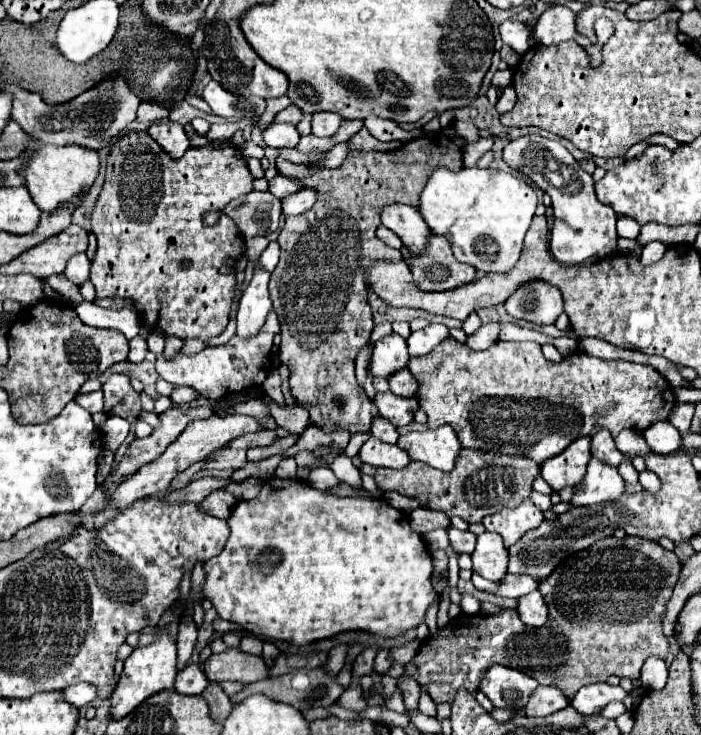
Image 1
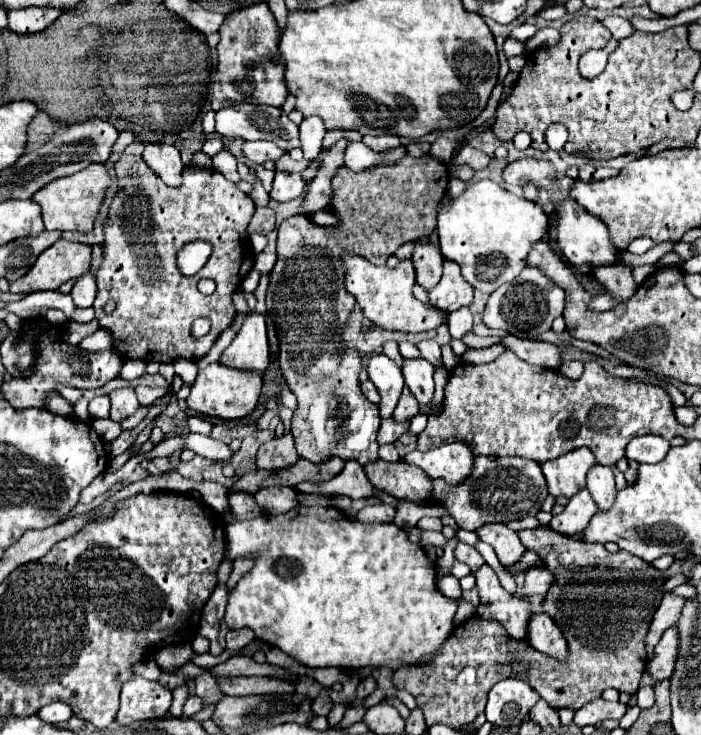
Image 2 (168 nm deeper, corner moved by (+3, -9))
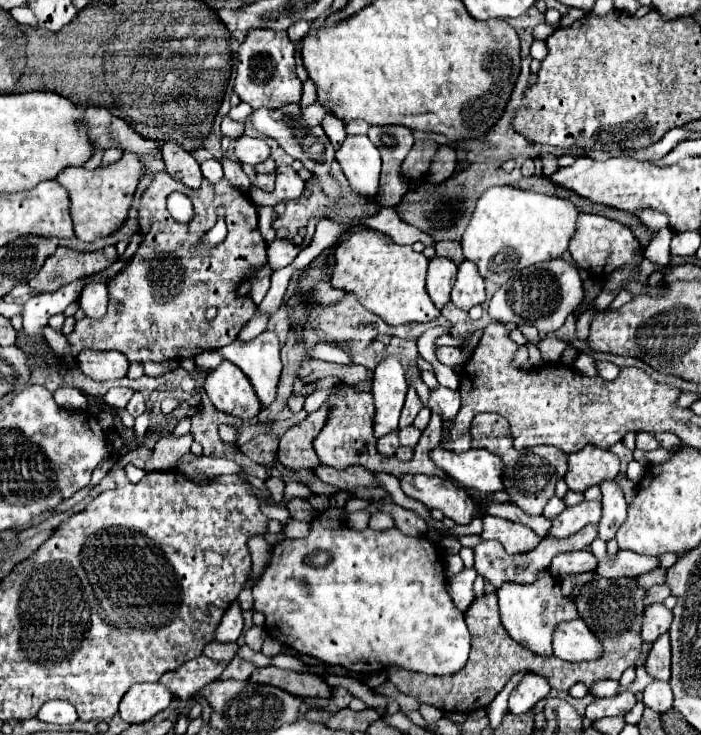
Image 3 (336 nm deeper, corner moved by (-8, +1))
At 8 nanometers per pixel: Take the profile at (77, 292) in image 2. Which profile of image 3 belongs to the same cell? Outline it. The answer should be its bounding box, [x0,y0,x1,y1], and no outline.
[79,282,107,318]

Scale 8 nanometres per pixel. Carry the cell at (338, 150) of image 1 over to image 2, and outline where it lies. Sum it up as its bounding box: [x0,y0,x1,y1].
[270,172,306,202]

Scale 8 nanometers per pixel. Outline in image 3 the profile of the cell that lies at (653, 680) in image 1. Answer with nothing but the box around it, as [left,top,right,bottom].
[643,680,673,712]

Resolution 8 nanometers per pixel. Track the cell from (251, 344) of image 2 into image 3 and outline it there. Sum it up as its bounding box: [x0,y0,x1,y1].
[217,330,281,408]

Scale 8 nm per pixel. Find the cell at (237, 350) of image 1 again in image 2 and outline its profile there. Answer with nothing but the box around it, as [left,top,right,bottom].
[186,362,262,420]

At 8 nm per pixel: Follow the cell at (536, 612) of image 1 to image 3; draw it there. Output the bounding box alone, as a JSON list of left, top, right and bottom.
[553,618,603,662]

